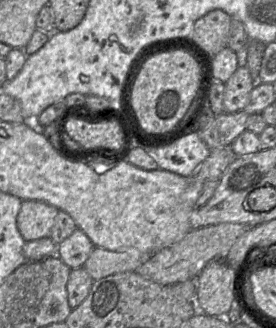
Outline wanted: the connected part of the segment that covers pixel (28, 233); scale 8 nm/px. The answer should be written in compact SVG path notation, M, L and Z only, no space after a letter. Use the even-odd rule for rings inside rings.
M22 200L17 215L17 228L24 240L32 241L50 237L59 210L46 202Z

